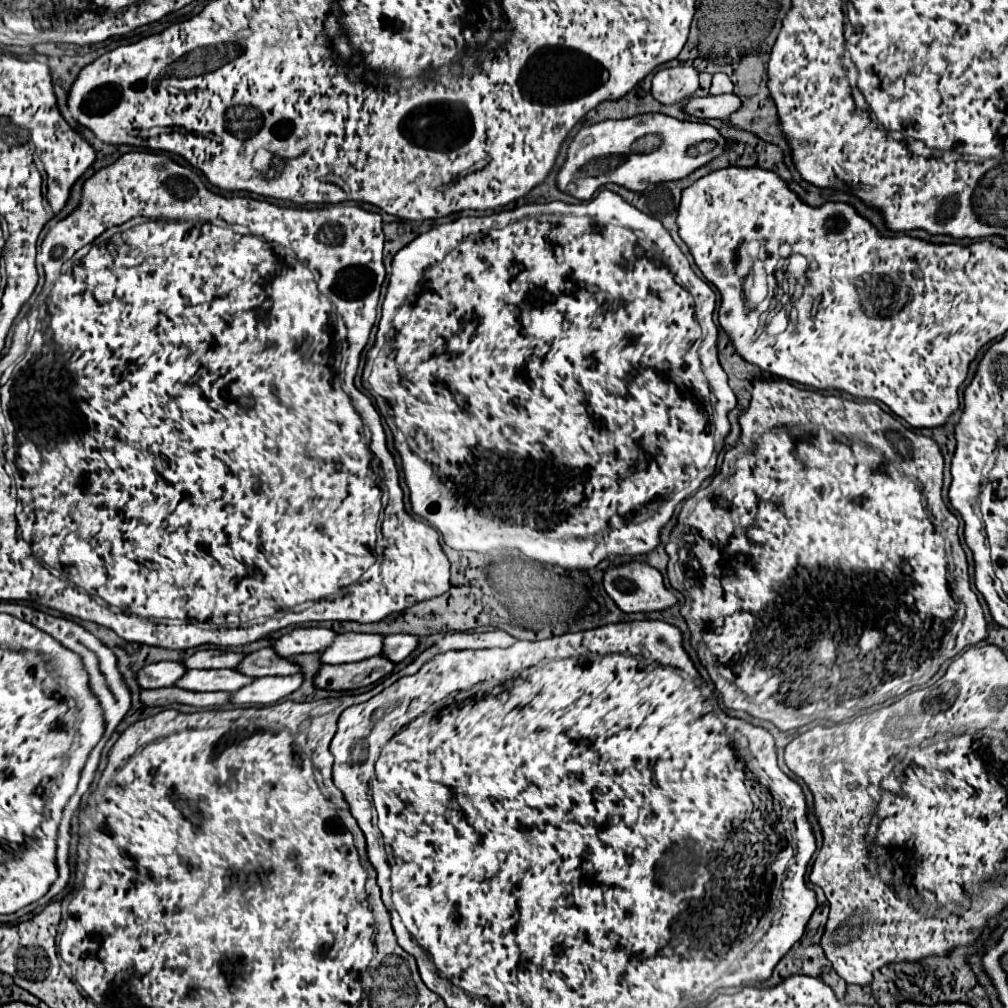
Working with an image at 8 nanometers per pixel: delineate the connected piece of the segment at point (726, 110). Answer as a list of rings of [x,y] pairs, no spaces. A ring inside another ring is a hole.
[[[724,94],[724,96],[706,96],[706,98],[690,98],[684,106],[688,114],[694,114],[702,120],[706,118],[728,118],[732,112],[740,108],[740,98],[736,94]]]

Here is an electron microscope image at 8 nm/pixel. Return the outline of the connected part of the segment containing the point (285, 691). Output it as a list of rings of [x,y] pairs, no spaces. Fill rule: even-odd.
[[[292,674],[292,676],[264,676],[254,680],[250,686],[244,686],[242,690],[232,694],[232,704],[244,706],[244,704],[274,704],[282,698],[290,696],[302,686],[304,676]]]

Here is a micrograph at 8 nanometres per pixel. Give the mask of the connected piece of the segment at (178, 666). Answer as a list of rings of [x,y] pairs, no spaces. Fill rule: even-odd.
[[[158,662],[152,666],[146,666],[138,672],[138,682],[142,688],[162,688],[162,686],[174,686],[176,678],[182,678],[188,672],[188,668],[182,662]]]

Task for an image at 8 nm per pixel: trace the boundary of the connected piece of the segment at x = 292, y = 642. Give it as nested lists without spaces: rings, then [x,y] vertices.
[[[296,628],[294,632],[282,636],[274,642],[274,648],[280,656],[296,656],[304,652],[320,652],[324,646],[332,644],[338,632],[330,628]]]

